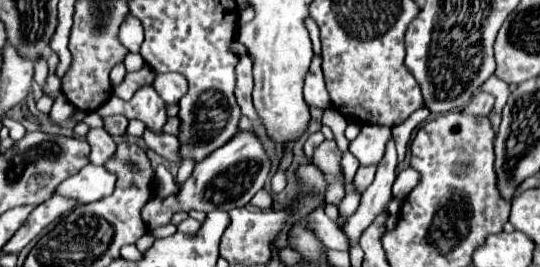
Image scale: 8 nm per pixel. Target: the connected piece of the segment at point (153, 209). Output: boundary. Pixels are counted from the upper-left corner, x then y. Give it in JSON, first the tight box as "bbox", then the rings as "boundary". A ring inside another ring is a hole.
{"bbox":[142,133,270,229],"boundary":[[[236,133],[226,145],[222,145],[218,151],[210,153],[202,163],[198,163],[192,171],[192,175],[178,185],[178,193],[168,197],[152,197],[142,207],[142,219],[148,225],[148,229],[156,229],[162,225],[168,225],[174,213],[190,213],[190,211],[230,211],[236,207],[244,207],[254,193],[258,193],[270,171],[270,161],[262,149],[262,143],[252,133]]]}

